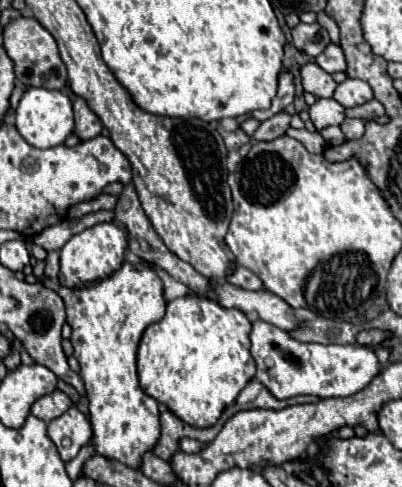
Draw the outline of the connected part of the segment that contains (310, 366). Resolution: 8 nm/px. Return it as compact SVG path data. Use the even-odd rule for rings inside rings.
M256 321L250 333L250 353L256 361L256 379L270 389L276 399L288 399L294 395L314 397L348 397L364 389L380 371L382 365L376 353L362 345L318 345L318 343L296 343L288 333L276 325ZM264 359L272 359L274 367L268 369Z

